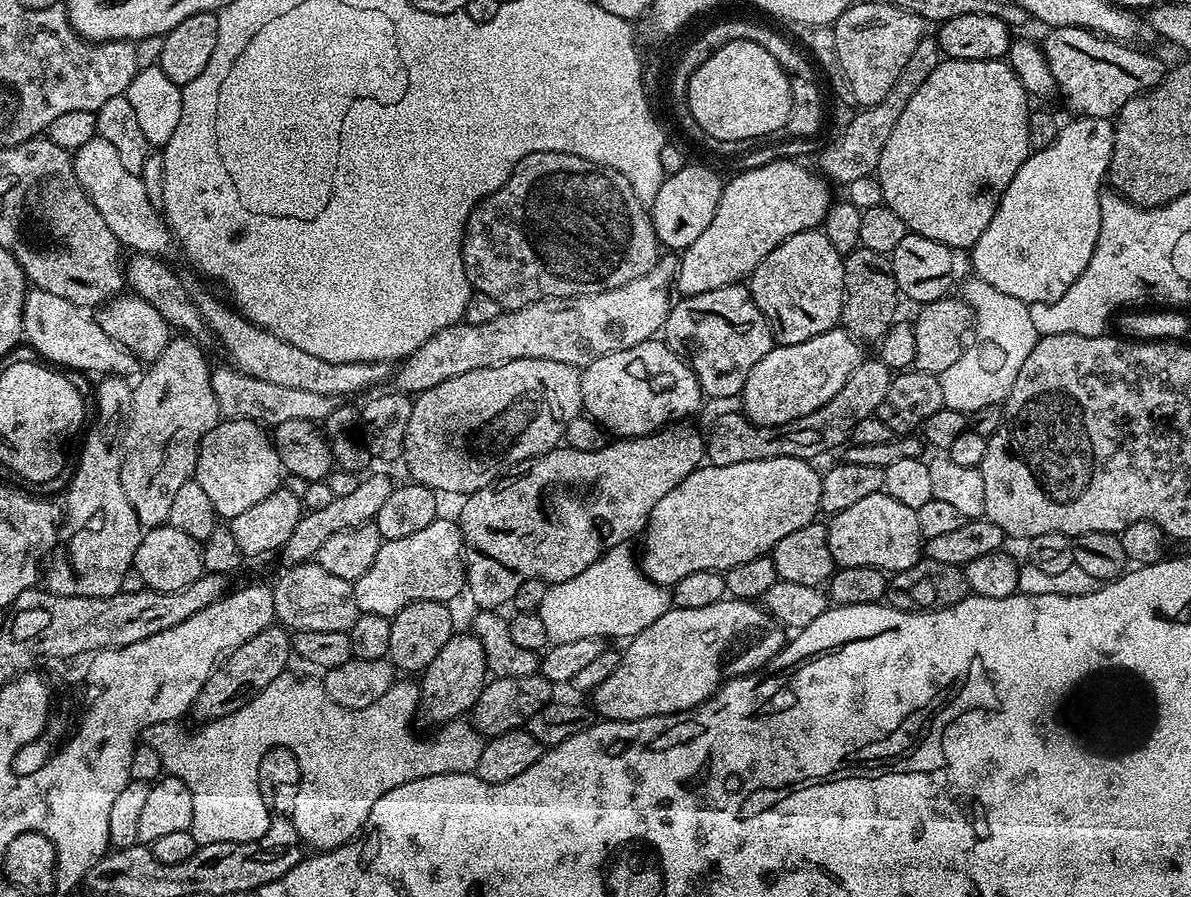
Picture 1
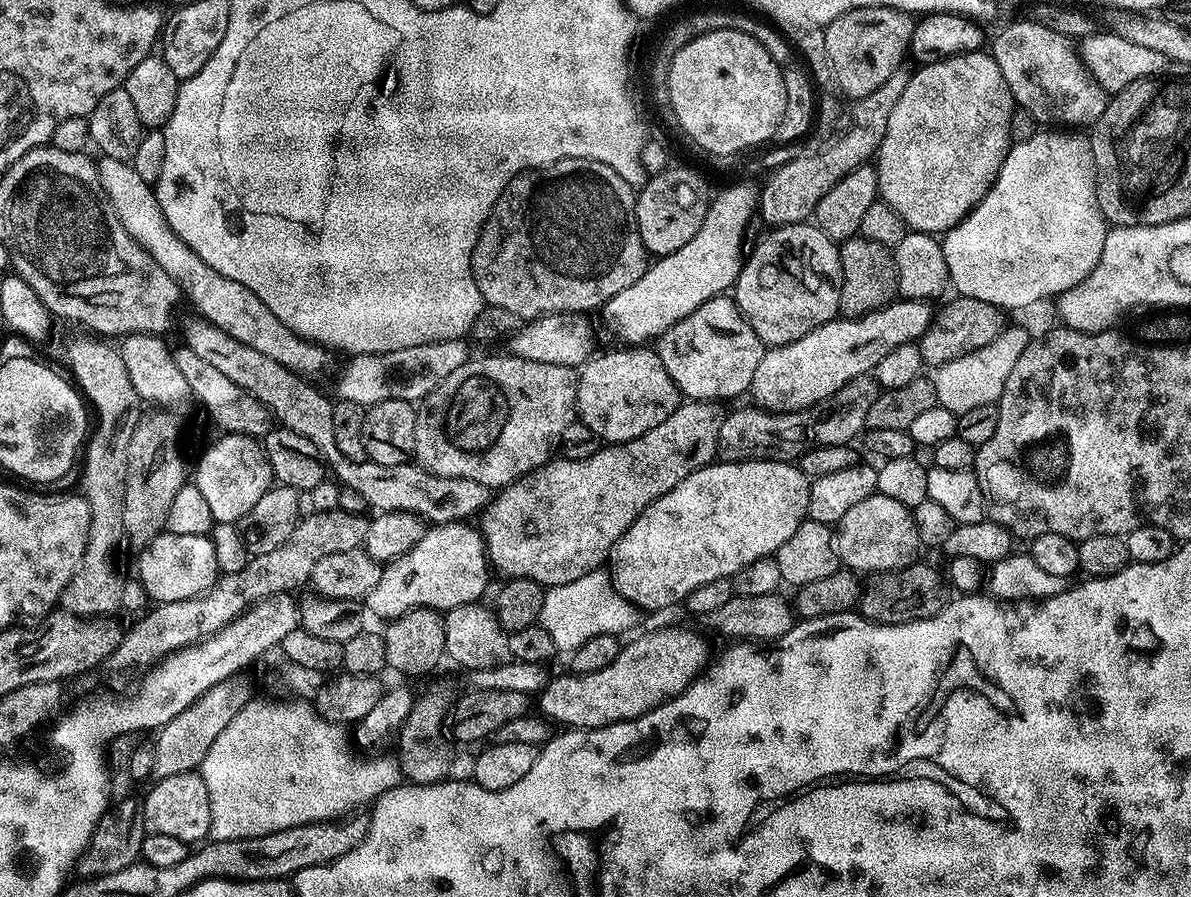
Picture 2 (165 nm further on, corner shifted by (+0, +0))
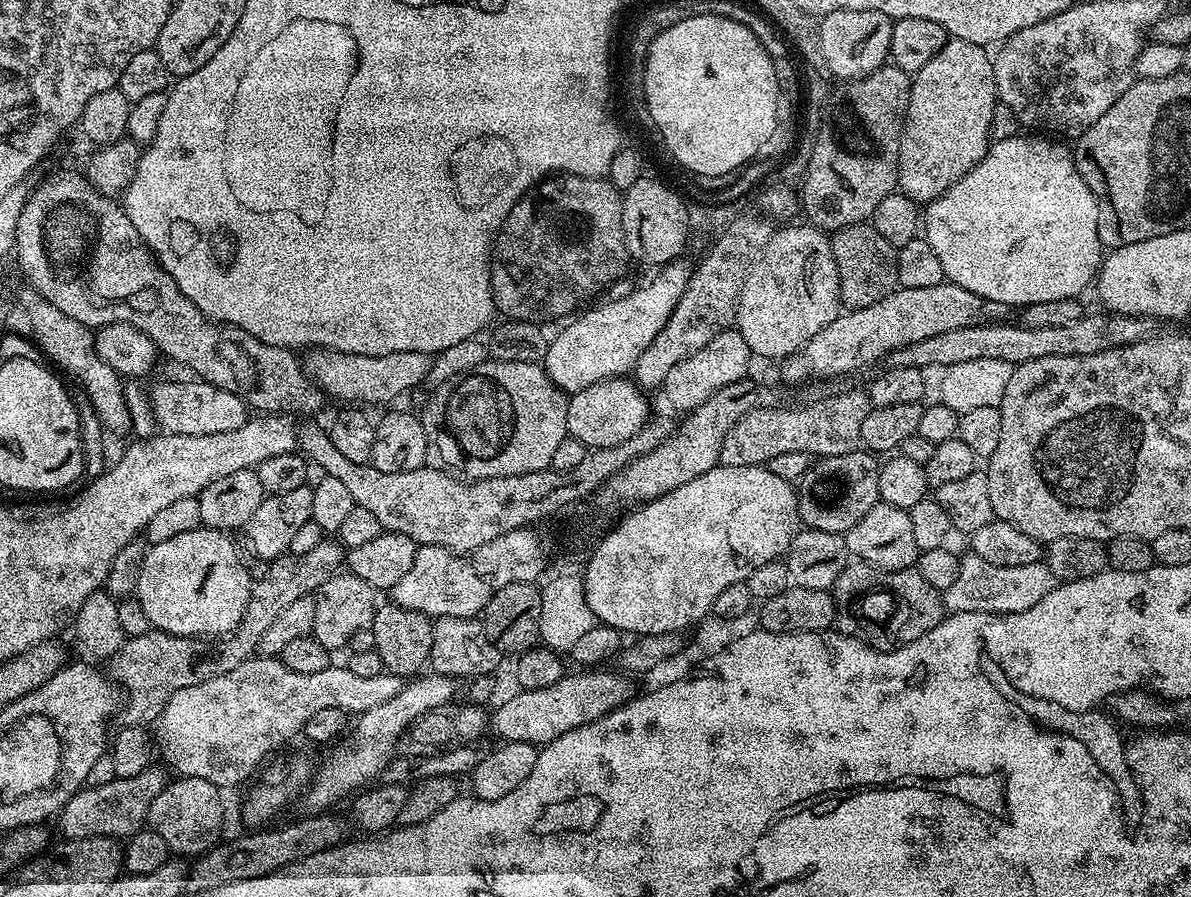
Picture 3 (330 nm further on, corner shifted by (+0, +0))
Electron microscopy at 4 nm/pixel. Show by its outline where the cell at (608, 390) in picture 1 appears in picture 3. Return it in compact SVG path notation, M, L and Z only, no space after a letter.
M628 378L603 380L594 386L586 386L586 390L571 393L568 396L568 413L566 414L568 436L582 442L589 450L618 446L618 442L626 442L626 438L634 438L634 434L638 434L650 418L648 400L639 394L644 395Z

